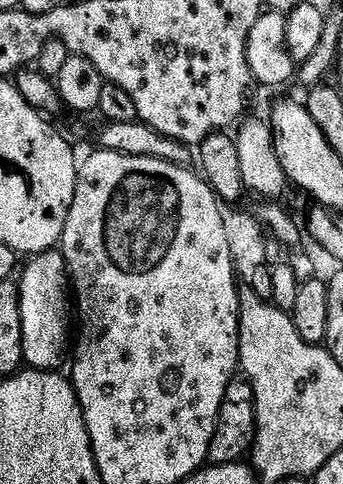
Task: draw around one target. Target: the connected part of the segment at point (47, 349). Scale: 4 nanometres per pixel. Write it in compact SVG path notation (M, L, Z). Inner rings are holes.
M60 250L51 252L41 252L39 256L31 257L27 261L28 265L23 265L22 271L19 273L18 279L20 282L20 305L22 306L22 338L24 339L24 358L23 363L32 370L56 370L61 366L60 363L65 363L66 353L70 348L70 340L68 344L68 308L70 312L70 277L68 275L68 263L64 260L64 253Z

